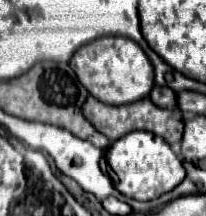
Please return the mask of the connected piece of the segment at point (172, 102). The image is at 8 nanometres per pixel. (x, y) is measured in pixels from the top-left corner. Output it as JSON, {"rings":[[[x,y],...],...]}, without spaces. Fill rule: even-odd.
{"rings":[[[153,87],[149,97],[153,99],[153,103],[157,103],[157,107],[177,109],[177,93],[169,87]]]}

